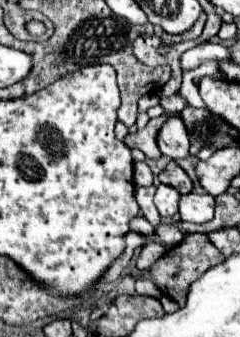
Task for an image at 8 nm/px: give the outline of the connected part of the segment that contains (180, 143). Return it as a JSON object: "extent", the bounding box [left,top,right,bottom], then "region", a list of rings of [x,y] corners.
{"extent":[157,116,189,160],"region":[[[173,116],[163,124],[157,142],[161,154],[171,160],[183,160],[189,156],[189,138],[179,116]]]}

